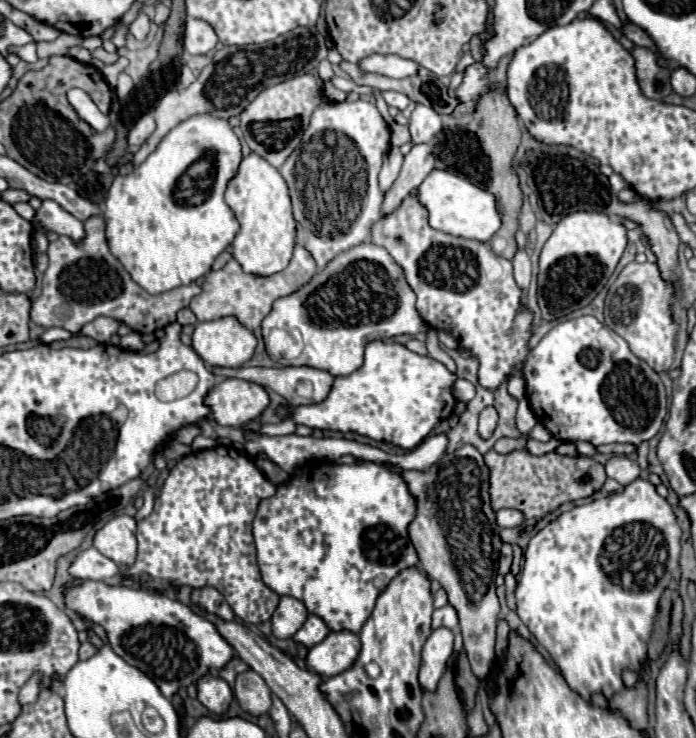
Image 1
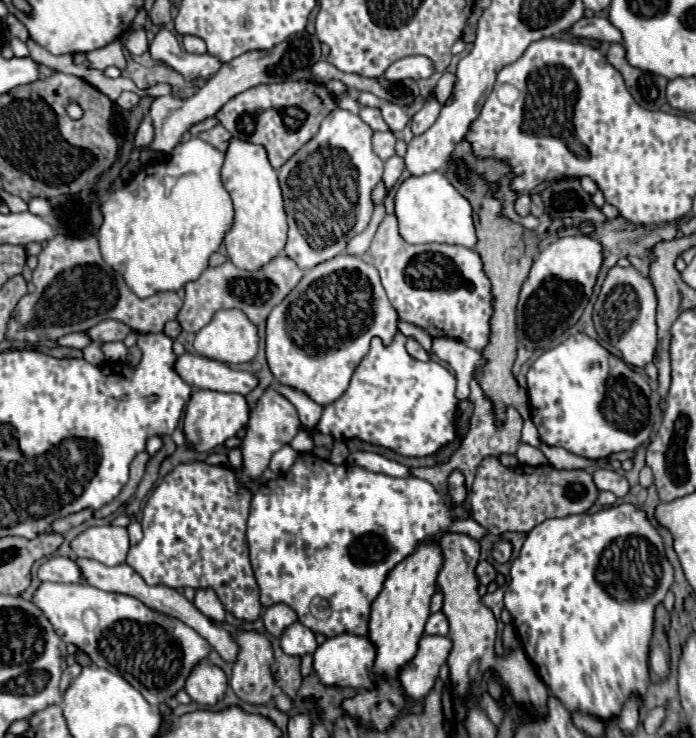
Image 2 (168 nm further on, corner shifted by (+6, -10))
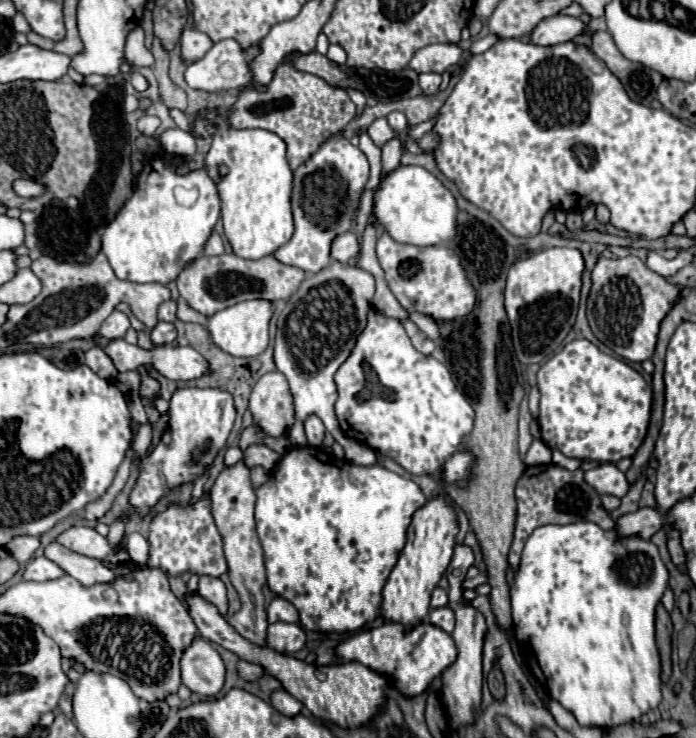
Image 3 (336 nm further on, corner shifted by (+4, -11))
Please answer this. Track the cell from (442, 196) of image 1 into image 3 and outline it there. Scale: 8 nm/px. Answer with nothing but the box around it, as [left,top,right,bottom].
[374,165,458,247]

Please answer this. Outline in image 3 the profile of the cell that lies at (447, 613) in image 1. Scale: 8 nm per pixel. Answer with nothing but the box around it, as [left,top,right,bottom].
[428,607,454,633]

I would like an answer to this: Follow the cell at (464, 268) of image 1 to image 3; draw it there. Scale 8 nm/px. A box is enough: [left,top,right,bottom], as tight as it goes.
[376,231,476,321]

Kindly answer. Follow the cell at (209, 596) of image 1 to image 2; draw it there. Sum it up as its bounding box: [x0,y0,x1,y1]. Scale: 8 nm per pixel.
[194,588,226,622]

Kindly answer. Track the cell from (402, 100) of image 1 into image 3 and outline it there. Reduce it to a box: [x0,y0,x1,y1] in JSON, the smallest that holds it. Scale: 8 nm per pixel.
[386,111,408,133]

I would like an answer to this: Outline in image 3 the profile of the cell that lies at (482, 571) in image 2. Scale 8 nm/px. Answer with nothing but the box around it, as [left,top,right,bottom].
[464,567,488,589]

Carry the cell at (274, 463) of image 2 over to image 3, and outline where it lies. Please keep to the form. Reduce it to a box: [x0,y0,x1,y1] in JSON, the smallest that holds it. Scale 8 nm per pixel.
[244,445,280,471]

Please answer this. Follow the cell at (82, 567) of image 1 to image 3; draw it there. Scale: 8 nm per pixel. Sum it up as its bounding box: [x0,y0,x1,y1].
[24,557,66,581]

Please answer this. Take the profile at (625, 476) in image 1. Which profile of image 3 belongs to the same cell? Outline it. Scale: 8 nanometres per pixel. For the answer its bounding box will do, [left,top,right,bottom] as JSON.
[584,465,630,497]

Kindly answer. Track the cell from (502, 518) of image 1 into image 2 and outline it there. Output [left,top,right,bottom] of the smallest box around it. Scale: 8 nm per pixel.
[246,452,486,636]

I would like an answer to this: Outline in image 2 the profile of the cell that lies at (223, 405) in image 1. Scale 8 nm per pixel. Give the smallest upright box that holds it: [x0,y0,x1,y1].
[184,390,248,452]

